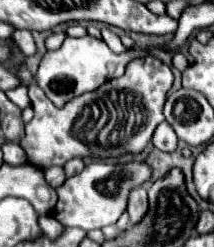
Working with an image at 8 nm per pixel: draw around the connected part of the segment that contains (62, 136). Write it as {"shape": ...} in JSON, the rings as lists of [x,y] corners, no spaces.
{"shape":[[[155,56],[131,60],[127,64],[127,70],[123,76],[101,84],[101,88],[97,88],[89,94],[81,94],[79,98],[73,98],[71,102],[67,102],[61,108],[51,104],[51,100],[45,96],[45,92],[37,84],[31,84],[29,98],[31,98],[31,108],[35,112],[35,116],[25,126],[25,138],[21,140],[21,148],[25,150],[29,164],[33,164],[41,170],[45,170],[49,166],[65,166],[65,162],[69,162],[73,158],[81,158],[81,160],[83,158],[121,158],[125,154],[139,154],[151,142],[151,136],[153,136],[157,124],[161,124],[165,120],[163,104],[165,104],[165,98],[167,98],[167,92],[171,86],[173,86],[171,68]]]}

